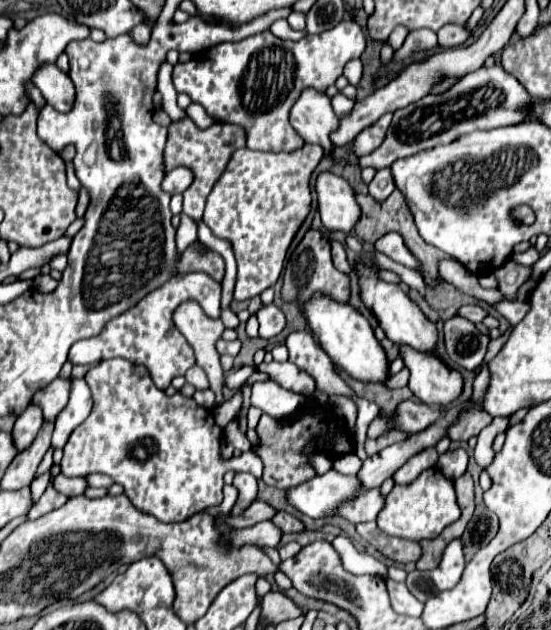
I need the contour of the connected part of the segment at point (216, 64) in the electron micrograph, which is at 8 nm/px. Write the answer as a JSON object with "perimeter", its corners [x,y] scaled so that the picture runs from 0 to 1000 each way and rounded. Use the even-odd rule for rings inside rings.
{"perimeter":[[[642,32],[617,35],[584,54],[555,57],[541,67],[508,63],[490,48],[479,48],[436,67],[403,67],[370,83],[352,86],[341,98],[316,105],[312,127],[316,127],[316,140],[323,149],[341,149],[348,162],[367,165],[374,178],[396,194],[417,194],[417,197],[439,200],[446,206],[446,225],[454,238],[530,241],[552,232],[552,222],[541,222],[537,206],[523,194],[526,171],[544,156],[548,143],[570,140],[588,149],[592,140],[613,127],[624,102],[642,92],[653,92],[661,73],[664,73],[664,51]]]}

